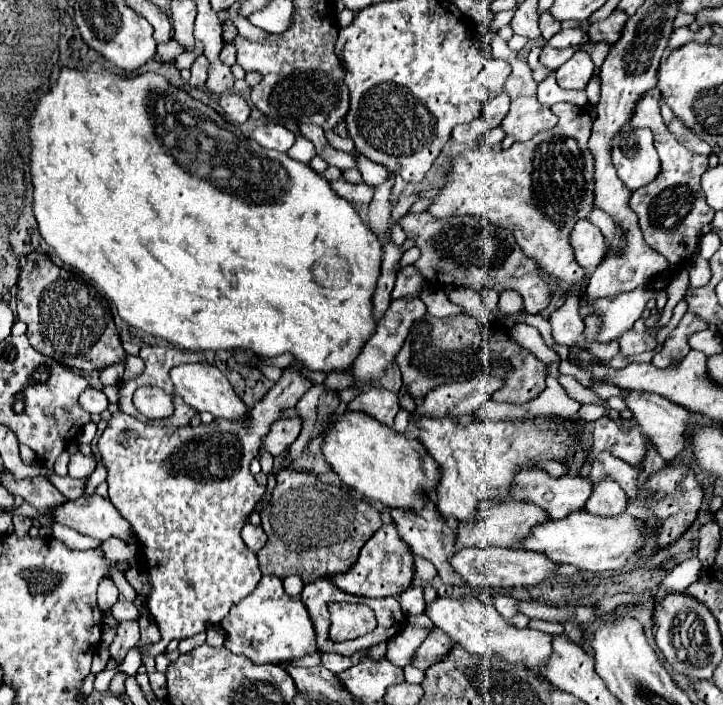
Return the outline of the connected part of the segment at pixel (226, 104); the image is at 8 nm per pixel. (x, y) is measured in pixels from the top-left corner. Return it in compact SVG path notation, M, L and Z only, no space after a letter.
M226 93L220 97L220 107L224 111L224 117L230 121L230 123L236 123L236 125L242 125L248 115L250 115L250 107L248 103L242 99L242 95L238 93Z

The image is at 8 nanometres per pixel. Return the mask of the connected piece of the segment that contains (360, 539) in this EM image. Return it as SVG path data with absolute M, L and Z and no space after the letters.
M280 469L276 479L278 483L272 491L272 499L260 511L262 529L268 535L266 547L258 551L262 575L276 575L278 579L284 579L288 575L300 575L304 583L312 583L316 579L328 579L332 575L342 575L344 571L348 571L348 567L356 563L360 547L364 547L364 543L380 529L380 513L370 503L346 493L340 487L324 483L314 473Z

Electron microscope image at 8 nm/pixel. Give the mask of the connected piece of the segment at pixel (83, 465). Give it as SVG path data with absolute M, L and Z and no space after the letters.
M76 451L76 453L70 457L70 463L68 463L68 475L74 473L74 479L90 477L94 469L96 469L96 461L94 461L92 457L82 455L80 451Z

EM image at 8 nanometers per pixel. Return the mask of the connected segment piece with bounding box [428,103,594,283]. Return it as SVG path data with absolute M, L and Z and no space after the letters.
M556 103L552 105L552 111L558 117L558 125L552 131L538 133L526 143L514 143L506 151L502 151L500 147L482 145L480 149L470 149L454 159L448 181L442 193L434 197L434 203L428 211L438 219L446 219L452 215L478 215L488 219L490 223L496 223L496 227L510 229L524 255L534 259L538 263L538 269L560 281L578 283L584 279L586 273L574 259L574 251L568 243L568 233L572 231L572 225L578 219L586 217L594 205L592 155L586 147L592 119L584 107L576 107L572 103Z

